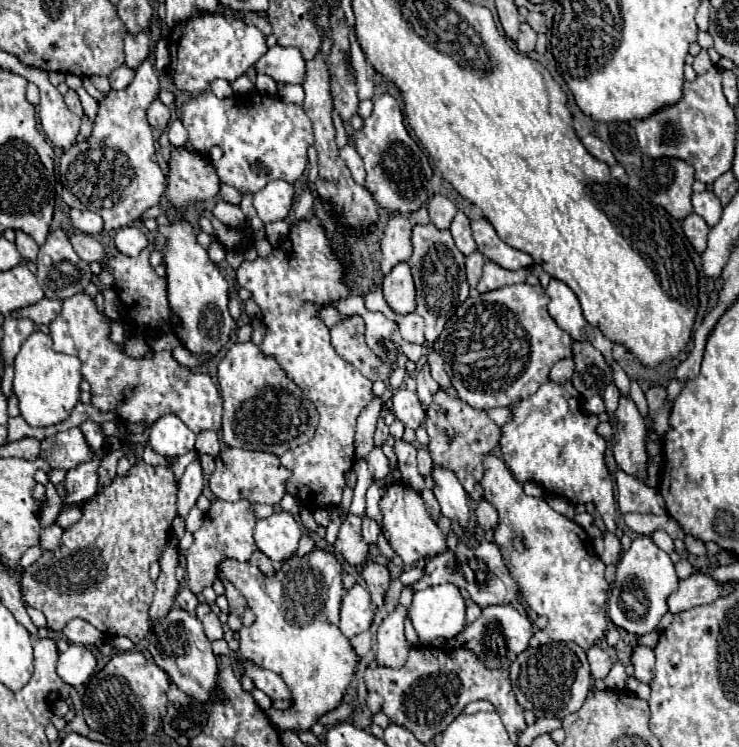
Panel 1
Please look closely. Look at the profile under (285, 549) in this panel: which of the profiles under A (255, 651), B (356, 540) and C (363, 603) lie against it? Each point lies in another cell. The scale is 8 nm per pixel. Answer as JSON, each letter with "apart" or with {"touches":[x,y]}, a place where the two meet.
{"A":{"touches":[286,558]},"B":"apart","C":"apart"}

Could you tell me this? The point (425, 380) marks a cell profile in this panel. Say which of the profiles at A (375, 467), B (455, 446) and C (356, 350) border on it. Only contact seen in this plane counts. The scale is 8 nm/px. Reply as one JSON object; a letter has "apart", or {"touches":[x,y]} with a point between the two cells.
{"A":"apart","B":{"touches":[432,399]},"C":"apart"}

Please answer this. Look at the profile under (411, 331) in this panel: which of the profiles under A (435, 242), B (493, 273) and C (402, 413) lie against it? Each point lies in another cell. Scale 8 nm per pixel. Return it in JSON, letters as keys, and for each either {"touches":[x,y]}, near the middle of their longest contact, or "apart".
{"A":{"touches":[424,325]},"B":"apart","C":"apart"}

